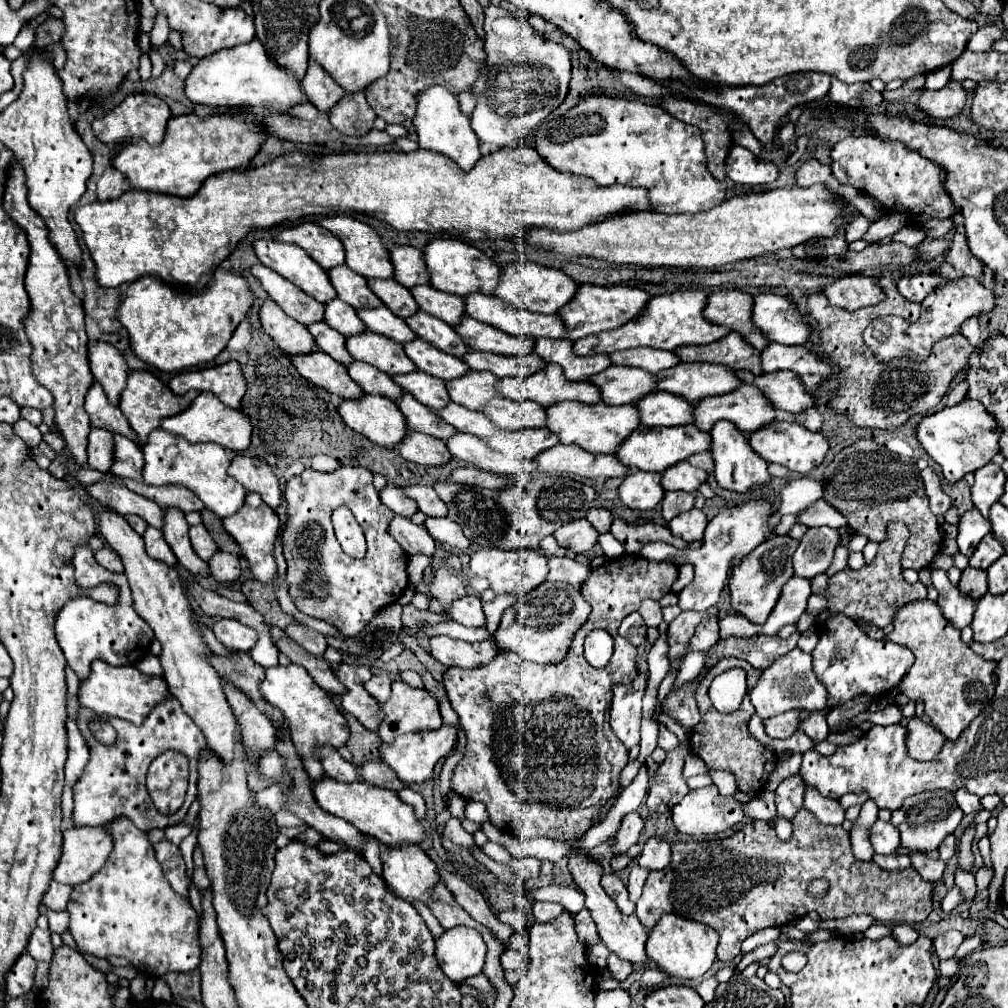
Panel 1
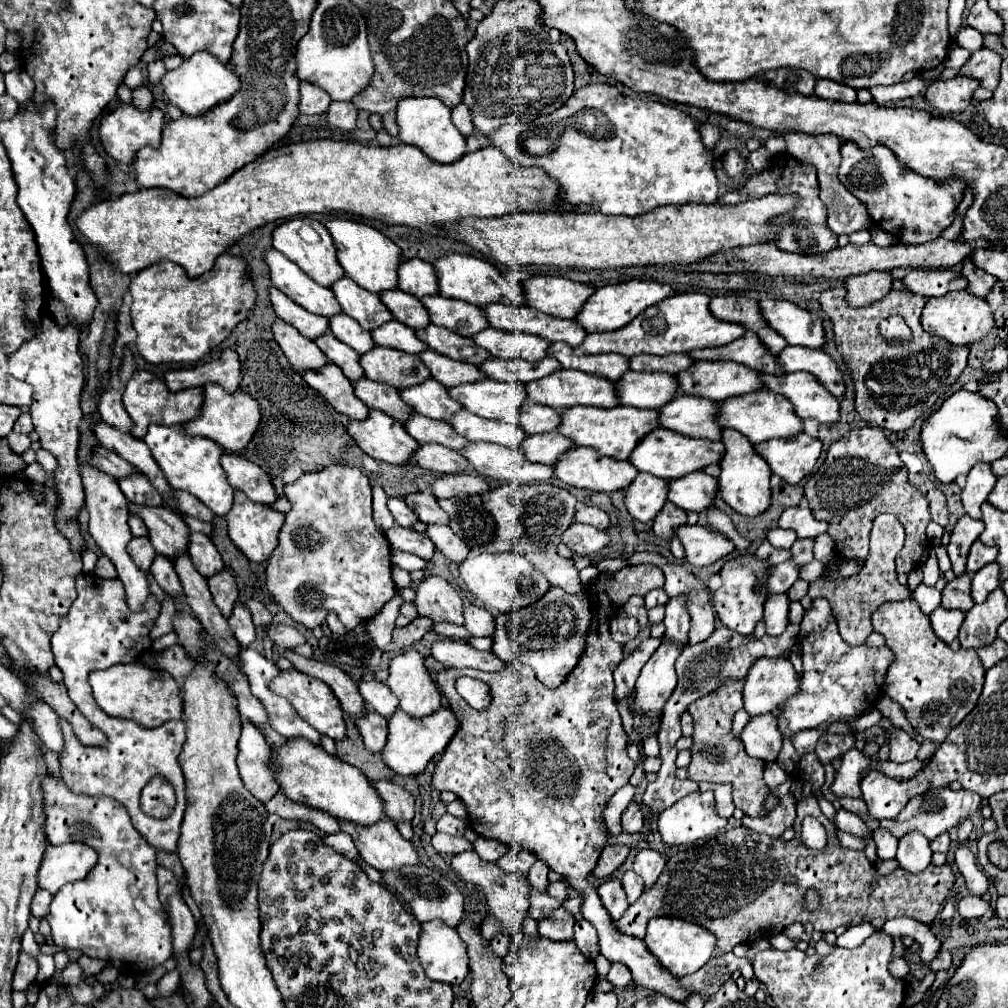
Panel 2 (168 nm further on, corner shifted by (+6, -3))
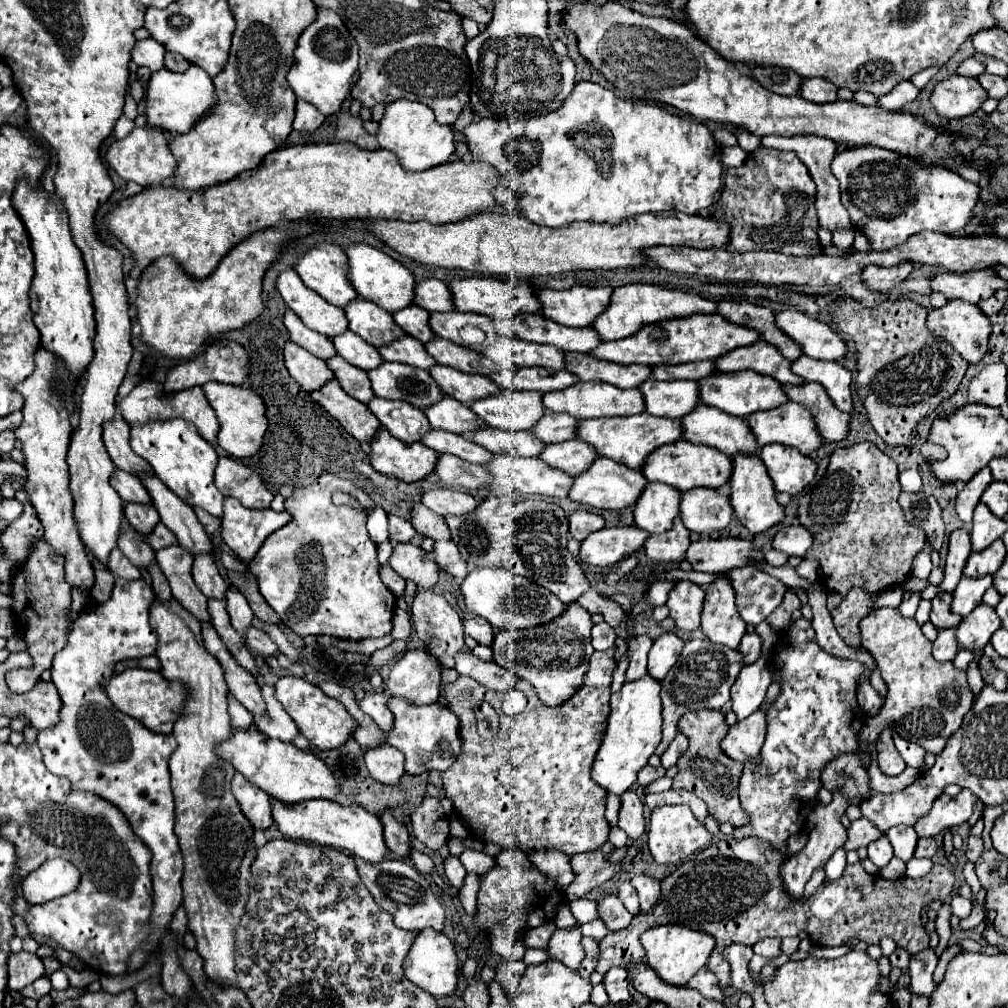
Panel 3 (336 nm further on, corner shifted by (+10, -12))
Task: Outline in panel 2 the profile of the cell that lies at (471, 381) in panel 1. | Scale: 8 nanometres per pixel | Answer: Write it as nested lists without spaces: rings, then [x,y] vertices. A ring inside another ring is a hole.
[[[486,378],[476,384],[450,388],[448,392],[476,416],[492,420],[504,420],[506,416],[510,416],[510,420],[516,420],[516,416],[520,416],[520,408],[528,398],[524,388],[526,384],[520,382],[496,382],[492,378]]]

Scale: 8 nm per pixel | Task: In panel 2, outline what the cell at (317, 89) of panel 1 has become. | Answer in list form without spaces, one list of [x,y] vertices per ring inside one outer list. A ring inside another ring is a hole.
[[[300,82],[300,114],[304,116],[314,116],[314,114],[324,114],[330,106],[330,96],[314,86],[314,84],[308,84],[308,82]]]

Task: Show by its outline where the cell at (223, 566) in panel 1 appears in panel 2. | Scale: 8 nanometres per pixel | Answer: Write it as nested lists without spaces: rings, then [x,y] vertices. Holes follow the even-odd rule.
[[[228,570],[218,572],[216,576],[212,576],[208,580],[208,586],[210,586],[210,592],[212,592],[214,602],[220,608],[220,612],[224,616],[230,616],[232,606],[234,606],[234,602],[238,598],[238,588],[236,588],[236,582],[234,582],[234,576]]]

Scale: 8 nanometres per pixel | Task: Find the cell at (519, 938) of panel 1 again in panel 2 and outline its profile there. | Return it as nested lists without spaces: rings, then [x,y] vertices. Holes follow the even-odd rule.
[[[496,934],[492,940],[490,940],[490,948],[494,950],[494,954],[498,958],[504,958],[508,954],[508,946],[510,946],[510,936],[508,934]]]

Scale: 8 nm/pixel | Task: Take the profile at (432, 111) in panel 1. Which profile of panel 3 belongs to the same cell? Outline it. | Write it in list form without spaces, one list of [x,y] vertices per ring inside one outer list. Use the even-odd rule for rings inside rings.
[[[398,99],[386,107],[384,119],[380,121],[378,143],[382,149],[396,153],[402,167],[408,171],[426,171],[450,161],[454,153],[454,135],[448,125],[440,125],[434,119],[434,111],[416,101]]]

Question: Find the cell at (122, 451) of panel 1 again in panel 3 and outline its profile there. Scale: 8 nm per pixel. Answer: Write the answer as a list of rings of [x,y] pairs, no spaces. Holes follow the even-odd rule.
[[[126,503],[124,517],[138,533],[152,531],[152,527],[156,527],[156,523],[160,521],[158,511],[152,505],[142,505],[142,503]]]

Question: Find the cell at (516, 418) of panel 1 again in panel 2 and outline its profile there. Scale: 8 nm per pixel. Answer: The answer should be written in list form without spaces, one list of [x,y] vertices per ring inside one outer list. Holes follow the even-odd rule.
[[[526,404],[520,412],[520,424],[530,434],[552,432],[560,426],[560,414],[544,404]]]

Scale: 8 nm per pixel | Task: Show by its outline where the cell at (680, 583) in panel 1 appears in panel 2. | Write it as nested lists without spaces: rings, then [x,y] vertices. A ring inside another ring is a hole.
[[[680,526],[676,528],[676,536],[686,548],[686,562],[692,566],[710,566],[720,558],[734,552],[734,544],[718,532],[712,532],[704,526]]]

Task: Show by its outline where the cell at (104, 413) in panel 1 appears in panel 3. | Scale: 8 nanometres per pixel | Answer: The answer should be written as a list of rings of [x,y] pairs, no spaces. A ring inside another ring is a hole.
[[[140,473],[142,485],[148,489],[152,497],[152,505],[160,513],[160,521],[176,535],[178,543],[188,549],[192,555],[196,553],[212,553],[210,537],[194,515],[192,507],[184,503],[178,495],[174,495],[156,475]]]

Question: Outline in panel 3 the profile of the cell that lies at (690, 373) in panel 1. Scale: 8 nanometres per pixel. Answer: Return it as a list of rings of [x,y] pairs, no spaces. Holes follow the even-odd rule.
[[[756,371],[712,373],[712,375],[708,375],[708,377],[704,377],[704,379],[698,381],[698,395],[700,395],[702,403],[706,403],[710,407],[718,407],[724,413],[740,411],[740,413],[734,413],[738,417],[746,417],[742,411],[750,411],[750,413],[766,411],[766,409],[778,407],[778,405],[782,405],[782,403],[788,401],[786,393],[782,391],[782,385],[776,379],[766,377],[766,375],[758,375]]]

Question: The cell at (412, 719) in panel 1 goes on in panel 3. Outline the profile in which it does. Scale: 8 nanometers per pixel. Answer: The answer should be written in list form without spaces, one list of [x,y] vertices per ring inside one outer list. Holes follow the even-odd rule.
[[[406,651],[406,655],[392,665],[386,689],[392,697],[404,697],[412,705],[432,705],[440,695],[440,663],[426,651]]]

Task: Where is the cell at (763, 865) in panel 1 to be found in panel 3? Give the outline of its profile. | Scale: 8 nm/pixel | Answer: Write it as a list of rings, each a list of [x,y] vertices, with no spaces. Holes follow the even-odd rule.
[[[758,837],[748,839],[726,839],[720,841],[720,845],[710,845],[704,851],[694,853],[688,857],[674,873],[662,879],[662,893],[658,903],[648,913],[638,913],[630,921],[628,927],[620,931],[608,931],[608,935],[600,941],[600,959],[596,965],[598,973],[606,973],[610,967],[626,967],[632,961],[638,961],[644,957],[644,949],[640,945],[640,935],[658,925],[678,923],[696,931],[704,931],[716,939],[714,953],[708,959],[708,969],[718,977],[718,985],[722,991],[730,987],[730,963],[724,959],[724,949],[732,943],[742,945],[754,945],[756,941],[762,941],[766,937],[796,937],[800,931],[806,931],[816,945],[824,947],[836,947],[842,943],[848,943],[850,939],[858,937],[860,941],[866,941],[870,945],[878,943],[882,937],[892,937],[898,947],[908,949],[912,955],[920,953],[930,947],[930,937],[926,927],[922,925],[922,909],[930,901],[950,901],[954,893],[954,873],[952,869],[944,865],[934,865],[932,871],[924,877],[912,879],[912,877],[900,877],[896,881],[886,881],[880,875],[868,875],[860,863],[846,865],[846,871],[836,881],[826,881],[826,885],[820,885],[816,893],[802,899],[792,899],[784,887],[780,869],[788,859],[770,847],[768,841]]]

